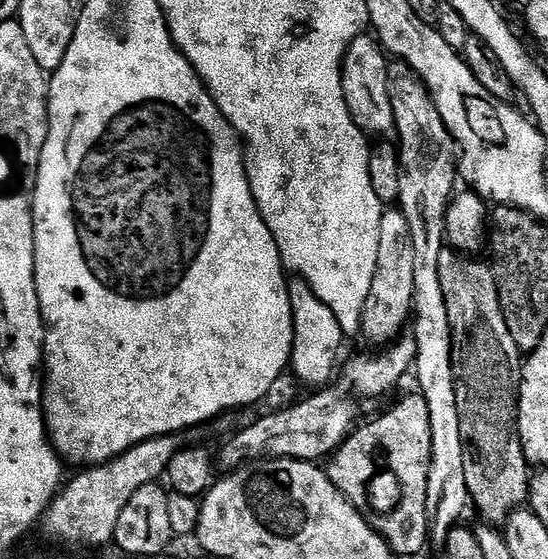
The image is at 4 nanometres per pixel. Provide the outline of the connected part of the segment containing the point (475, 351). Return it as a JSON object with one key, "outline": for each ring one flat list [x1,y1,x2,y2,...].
{"outline":[[447,247,440,251,440,288,444,290,444,303,448,303,448,323,452,323,452,371,456,383,456,411,460,415,460,443,464,443,464,479,468,482,468,491,473,508,478,508,483,522,495,527,501,526,509,519,510,514,516,509,523,508,530,496,530,478,532,476,531,466,524,455,524,447,518,430,518,396,522,386,522,367,524,364,524,353,518,349,512,334,508,331,505,323,504,313,501,310,500,295,497,294,496,279,491,266,484,260,474,255,459,253,453,247]]}

